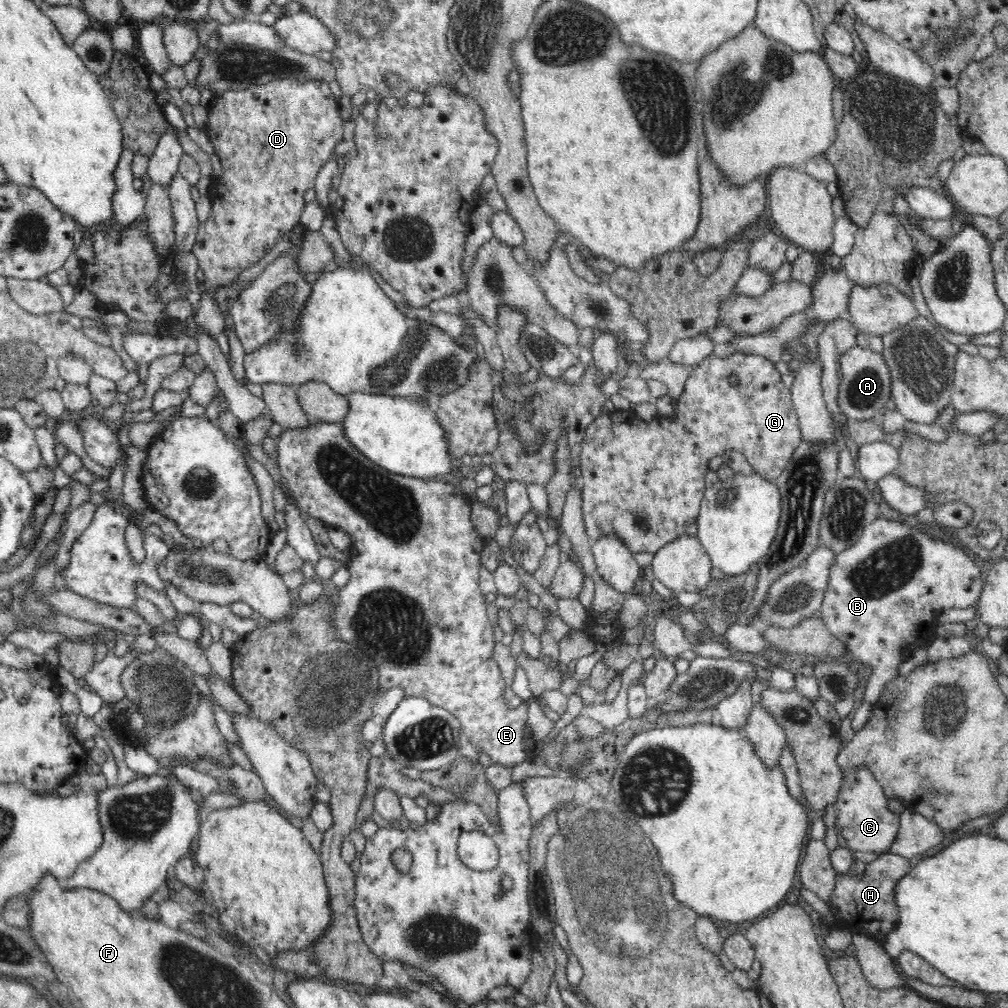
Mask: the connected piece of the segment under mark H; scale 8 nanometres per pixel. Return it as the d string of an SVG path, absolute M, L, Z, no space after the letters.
M882 853L864 866L862 874L848 876L838 873L835 876L834 888L831 892L829 908L835 913L836 920L829 924L820 916L821 930L841 927L856 932L863 932L874 940L884 943L888 934L894 933L898 926L898 909L895 905L895 884L911 869L910 859L899 854Z

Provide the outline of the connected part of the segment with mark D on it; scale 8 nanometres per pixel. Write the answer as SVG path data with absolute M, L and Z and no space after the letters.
M276 80L268 82L264 85L254 85L250 88L245 88L244 90L230 89L225 90L222 94L218 94L213 106L209 108L208 112L208 122L206 127L206 133L209 136L214 148L215 153L219 156L221 160L221 165L223 169L223 174L221 177L213 179L212 187L209 189L209 197L212 199L211 214L206 221L201 221L199 230L197 232L197 237L193 246L193 253L198 260L198 266L200 268L200 275L203 277L204 285L206 285L206 290L202 294L199 300L198 310L196 318L190 322L188 331L191 338L196 339L196 332L198 330L203 330L208 336L215 338L221 332L224 331L225 316L221 314L222 306L215 301L213 298L213 292L218 287L228 287L232 282L234 282L239 274L250 268L253 264L256 264L260 259L266 256L277 243L277 240L286 233L292 231L296 224L299 224L300 216L304 210L304 193L306 190L314 187L316 178L322 170L324 164L328 162L330 156L332 155L332 150L338 142L342 141L342 128L344 128L344 120L340 116L340 108L338 100L330 91L328 83L322 80L313 80L306 83L299 82L297 80Z

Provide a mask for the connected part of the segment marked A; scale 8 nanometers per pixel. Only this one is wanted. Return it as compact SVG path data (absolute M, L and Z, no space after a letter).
M864 347L849 348L840 355L841 379L838 385L837 403L849 420L863 421L877 418L884 411L884 404L891 398L890 371L884 357Z

